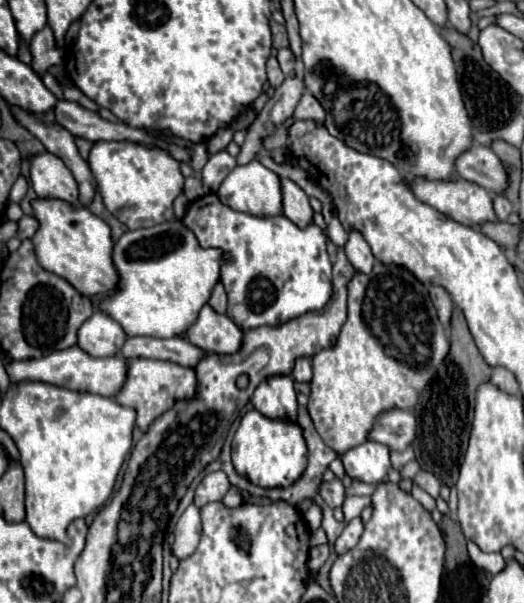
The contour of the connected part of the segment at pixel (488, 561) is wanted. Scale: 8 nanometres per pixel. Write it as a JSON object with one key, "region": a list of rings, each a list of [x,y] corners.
{"region":[[[468,542],[468,554],[470,554],[470,560],[482,568],[484,572],[488,574],[498,574],[502,568],[504,568],[504,558],[502,554],[488,554],[488,552],[482,552],[476,544]]]}

